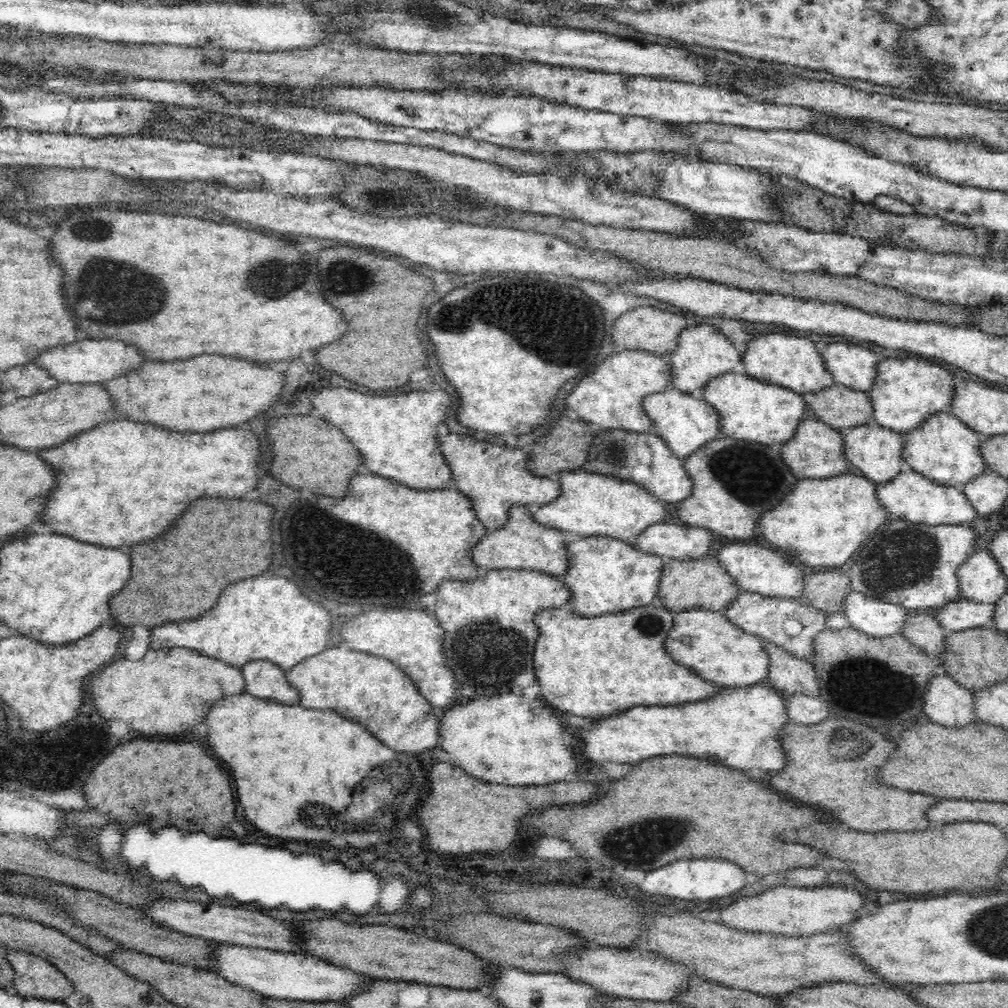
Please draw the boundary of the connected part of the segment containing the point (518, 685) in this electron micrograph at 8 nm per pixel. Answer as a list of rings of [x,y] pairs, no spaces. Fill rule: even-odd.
[[[497,567],[488,574],[476,579],[444,579],[436,594],[436,620],[446,632],[444,636],[444,654],[446,666],[452,669],[460,686],[460,696],[476,700],[480,696],[498,696],[498,694],[520,694],[524,688],[537,684],[534,674],[533,656],[538,638],[538,629],[534,617],[540,610],[566,606],[569,602],[569,590],[562,578],[515,567]]]

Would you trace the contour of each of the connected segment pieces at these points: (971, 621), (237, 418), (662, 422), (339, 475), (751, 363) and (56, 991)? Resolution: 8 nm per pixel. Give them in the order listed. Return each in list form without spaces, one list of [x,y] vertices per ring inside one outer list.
[[[959,598],[944,604],[936,614],[936,620],[949,632],[989,626],[994,604],[972,602]]]
[[[218,354],[176,362],[144,362],[134,372],[117,376],[100,382],[108,393],[116,420],[150,422],[176,432],[210,432],[248,422],[260,410],[270,408],[284,384],[280,372]]]
[[[668,388],[649,394],[642,402],[644,414],[658,428],[660,438],[678,458],[686,458],[700,446],[720,437],[716,409],[702,399],[696,399],[690,393]]]
[[[278,416],[268,420],[266,432],[272,442],[274,478],[292,488],[308,486],[318,494],[336,498],[345,494],[348,478],[356,474],[360,464],[360,454],[356,454],[356,448],[344,438],[344,434],[340,434],[340,430],[336,430],[336,426],[312,416]]]
[[[776,332],[757,336],[746,345],[746,351],[741,354],[739,370],[757,381],[778,385],[801,395],[808,391],[822,390],[834,383],[828,370],[825,370],[820,349],[808,338],[786,336]]]
[[[8,948],[7,960],[15,970],[12,990],[24,997],[63,1001],[75,992],[75,985],[47,959]]]

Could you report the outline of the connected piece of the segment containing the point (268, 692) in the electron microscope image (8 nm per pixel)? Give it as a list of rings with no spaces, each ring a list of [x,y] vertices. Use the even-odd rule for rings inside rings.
[[[254,660],[245,663],[240,669],[245,680],[244,692],[281,705],[298,704],[296,689],[288,684],[285,670],[272,661]]]

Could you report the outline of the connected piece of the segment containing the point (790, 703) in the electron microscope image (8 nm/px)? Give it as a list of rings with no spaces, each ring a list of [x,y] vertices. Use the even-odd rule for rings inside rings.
[[[794,694],[785,700],[784,705],[786,705],[788,722],[794,724],[810,725],[832,716],[828,712],[826,702],[822,698],[814,698],[814,695]]]

